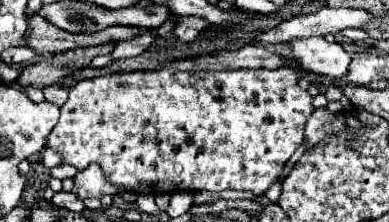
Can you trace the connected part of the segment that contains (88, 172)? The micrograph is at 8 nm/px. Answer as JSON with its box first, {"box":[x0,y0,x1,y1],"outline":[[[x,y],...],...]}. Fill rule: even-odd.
{"box":[73,164,135,202],"outline":[[[89,164],[89,168],[77,172],[77,176],[73,178],[75,186],[73,192],[85,200],[85,198],[101,198],[105,194],[121,194],[127,202],[135,202],[135,192],[125,192],[121,188],[115,188],[113,184],[107,182],[103,170],[97,164]]]}

